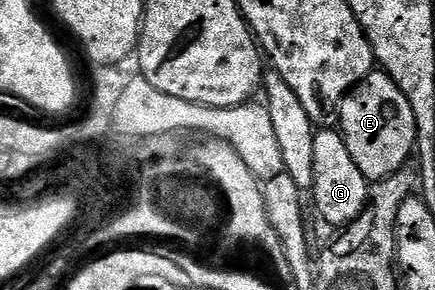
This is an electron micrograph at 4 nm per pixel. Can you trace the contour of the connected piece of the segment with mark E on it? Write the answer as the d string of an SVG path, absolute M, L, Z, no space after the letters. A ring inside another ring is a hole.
M373 71L368 74L368 78L359 81L349 93L344 96L344 101L338 110L338 132L344 136L346 151L350 151L358 171L370 183L379 183L388 177L396 177L399 169L408 161L408 156L413 156L416 147L416 125L414 111L411 110L410 103L399 87L383 71Z

